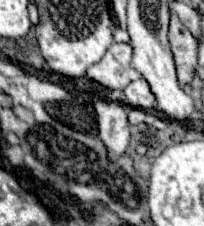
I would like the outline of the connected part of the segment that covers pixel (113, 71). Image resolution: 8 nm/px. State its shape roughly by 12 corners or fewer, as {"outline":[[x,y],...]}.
{"outline":[[112,43],[86,76],[124,89],[140,73],[130,67],[132,47]]}

